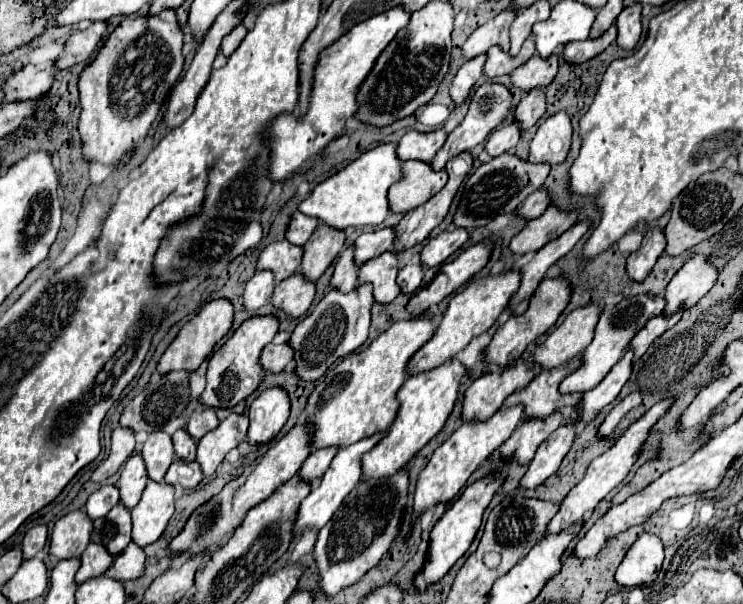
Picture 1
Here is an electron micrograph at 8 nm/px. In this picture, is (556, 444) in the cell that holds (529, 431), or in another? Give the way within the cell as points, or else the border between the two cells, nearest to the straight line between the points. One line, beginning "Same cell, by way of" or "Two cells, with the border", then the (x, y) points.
Two cells, with the border (528, 466), (540, 444), (543, 444), (544, 440), (547, 440), (567, 421)

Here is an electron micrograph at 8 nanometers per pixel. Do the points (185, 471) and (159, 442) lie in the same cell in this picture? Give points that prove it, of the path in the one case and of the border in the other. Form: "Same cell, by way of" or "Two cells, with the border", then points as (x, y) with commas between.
Two cells, with the border (163, 481), (164, 476), (166, 475), (168, 468), (170, 467), (170, 464), (172, 464), (172, 462), (177, 457)

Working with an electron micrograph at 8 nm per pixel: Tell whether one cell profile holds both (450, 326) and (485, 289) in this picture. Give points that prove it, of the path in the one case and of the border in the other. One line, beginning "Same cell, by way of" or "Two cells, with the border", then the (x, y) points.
Same cell, by way of (452, 325), (467, 313)

